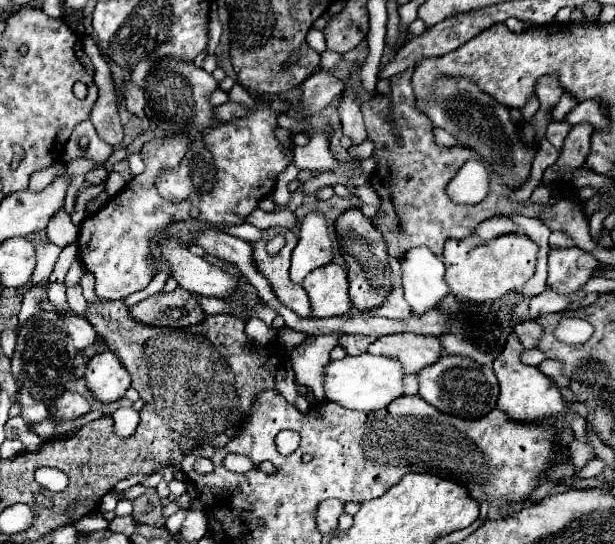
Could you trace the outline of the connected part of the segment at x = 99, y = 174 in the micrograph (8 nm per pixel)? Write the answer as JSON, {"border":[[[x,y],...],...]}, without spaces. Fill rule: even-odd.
{"border":[[[96,167],[86,173],[86,183],[90,183],[90,185],[100,185],[106,179],[108,179],[108,171],[104,167]]]}

